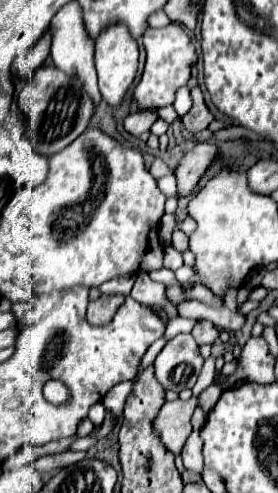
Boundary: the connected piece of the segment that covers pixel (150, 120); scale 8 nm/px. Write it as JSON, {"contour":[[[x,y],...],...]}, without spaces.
{"contour":[[[135,111],[125,119],[125,129],[131,135],[141,135],[145,131],[149,131],[149,127],[155,123],[157,119],[157,111]]]}

